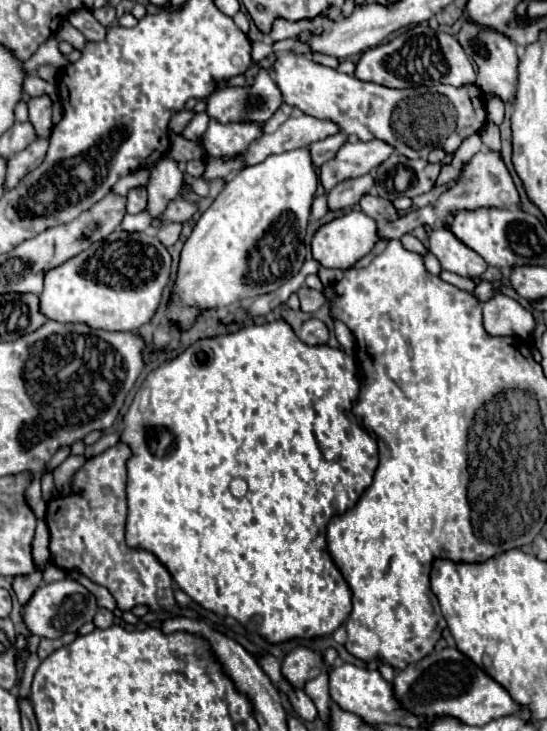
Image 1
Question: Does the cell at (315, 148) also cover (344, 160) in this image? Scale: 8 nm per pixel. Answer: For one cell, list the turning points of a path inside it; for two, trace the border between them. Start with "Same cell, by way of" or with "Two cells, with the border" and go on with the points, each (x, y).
Two cells, with the border (318, 170), (326, 162), (329, 162), (331, 159), (333, 159), (333, 157), (335, 157), (335, 155), (341, 150), (341, 147), (347, 141)

